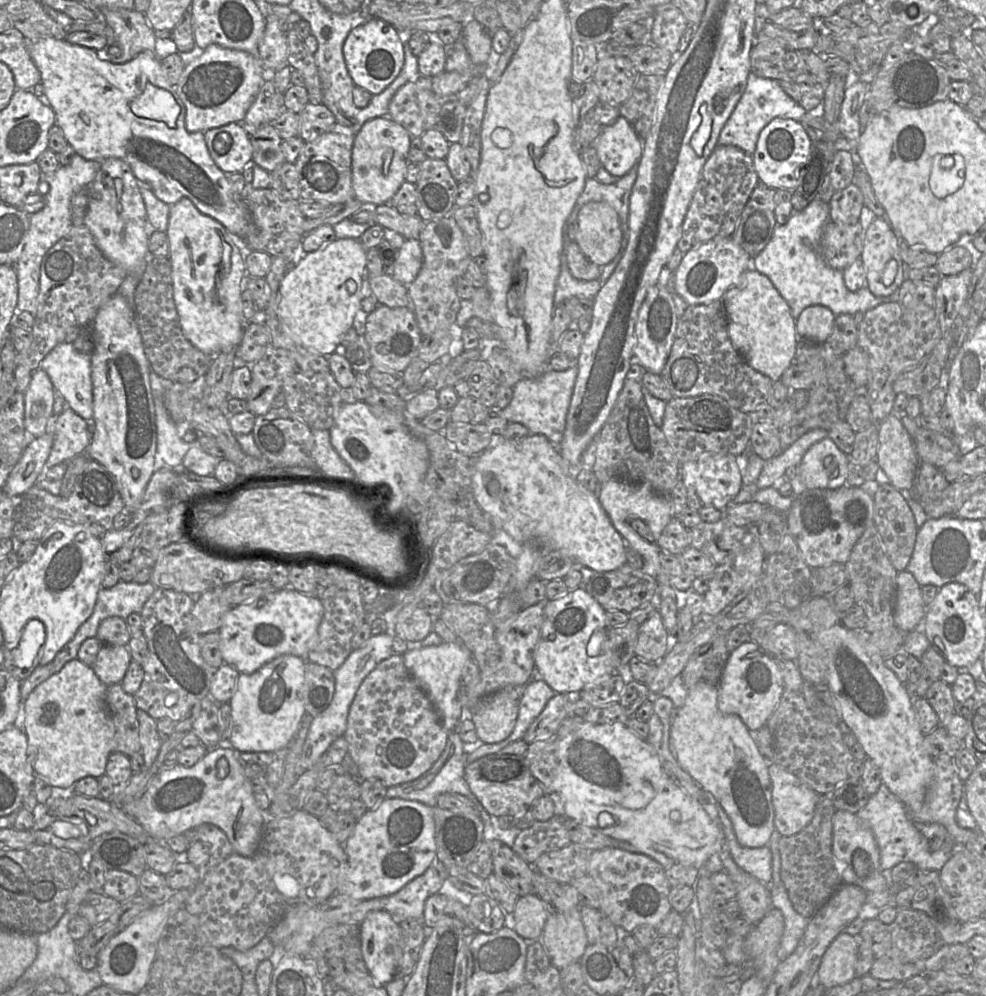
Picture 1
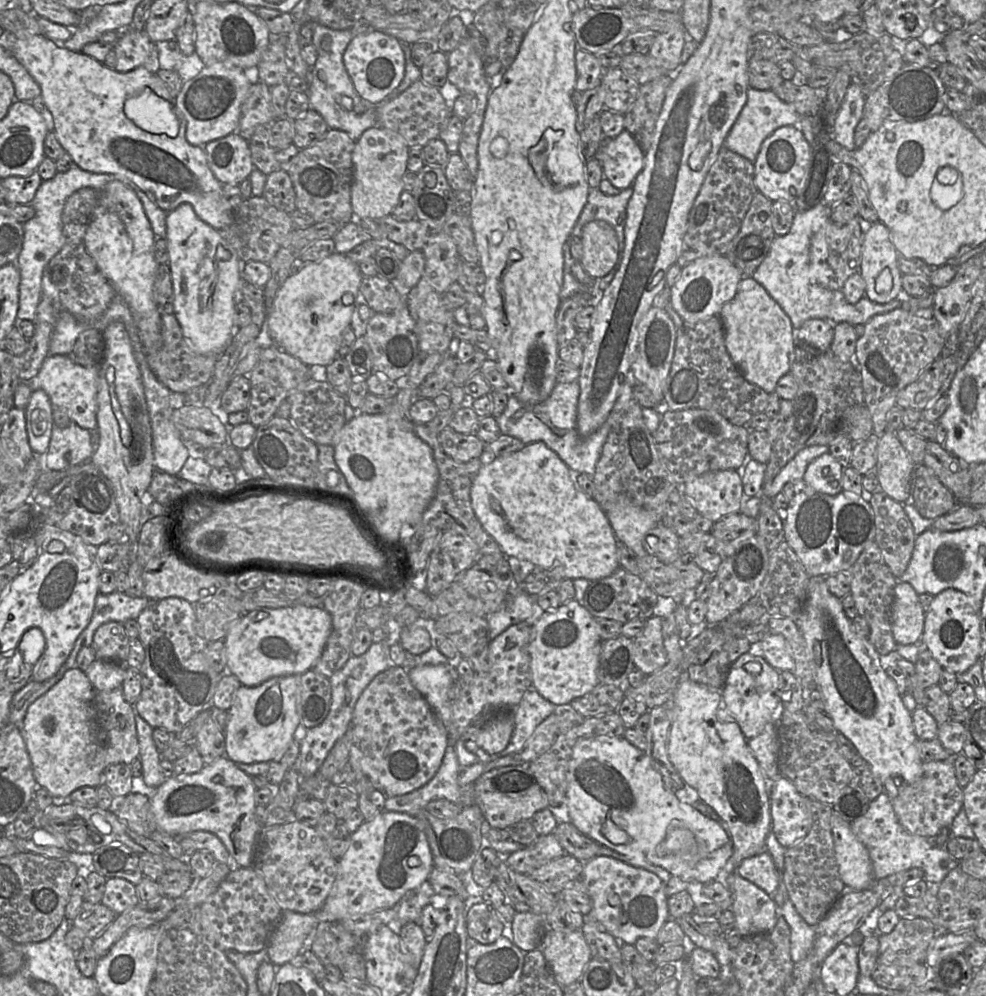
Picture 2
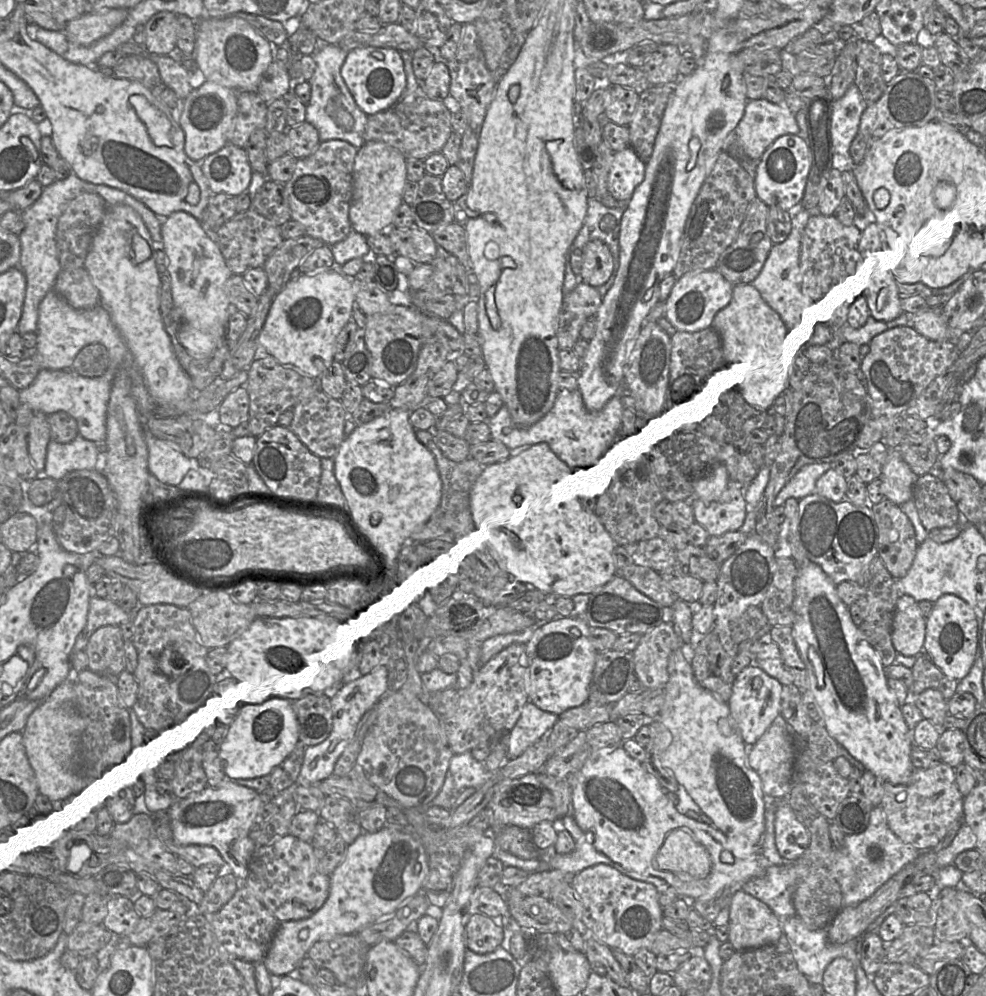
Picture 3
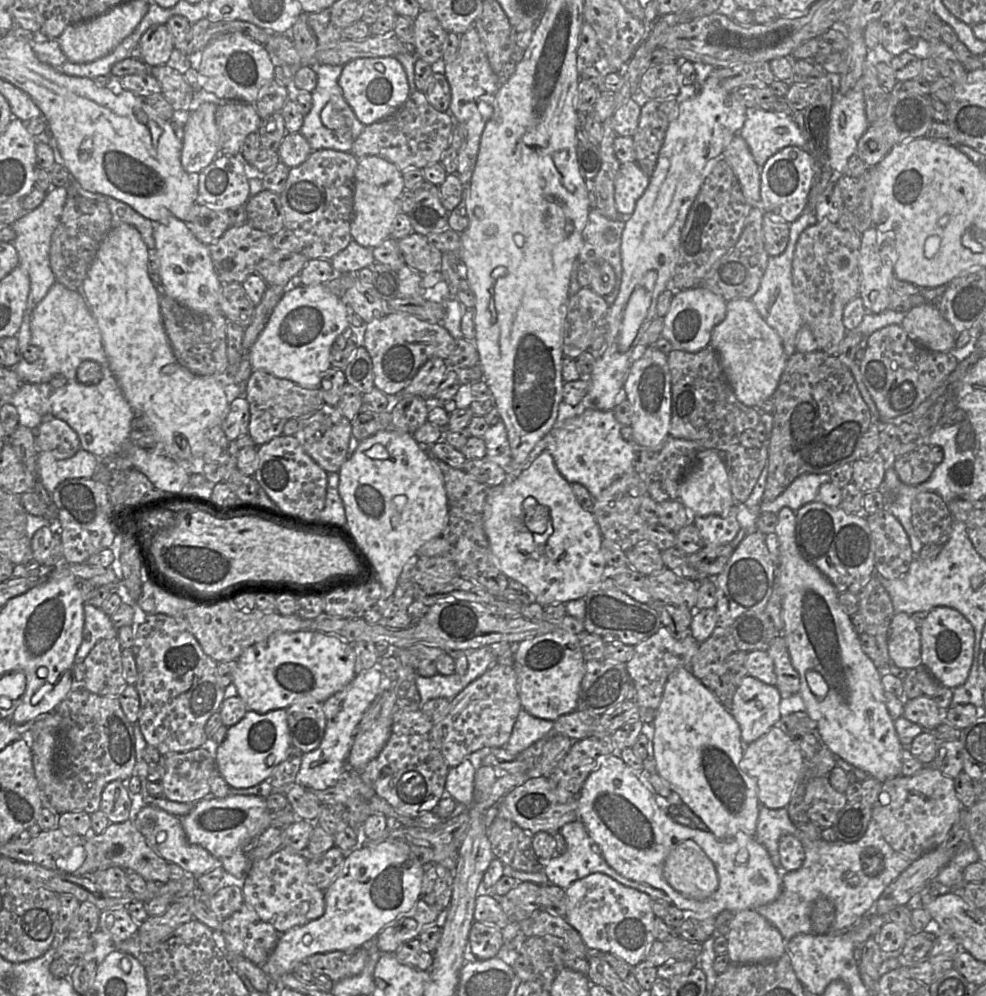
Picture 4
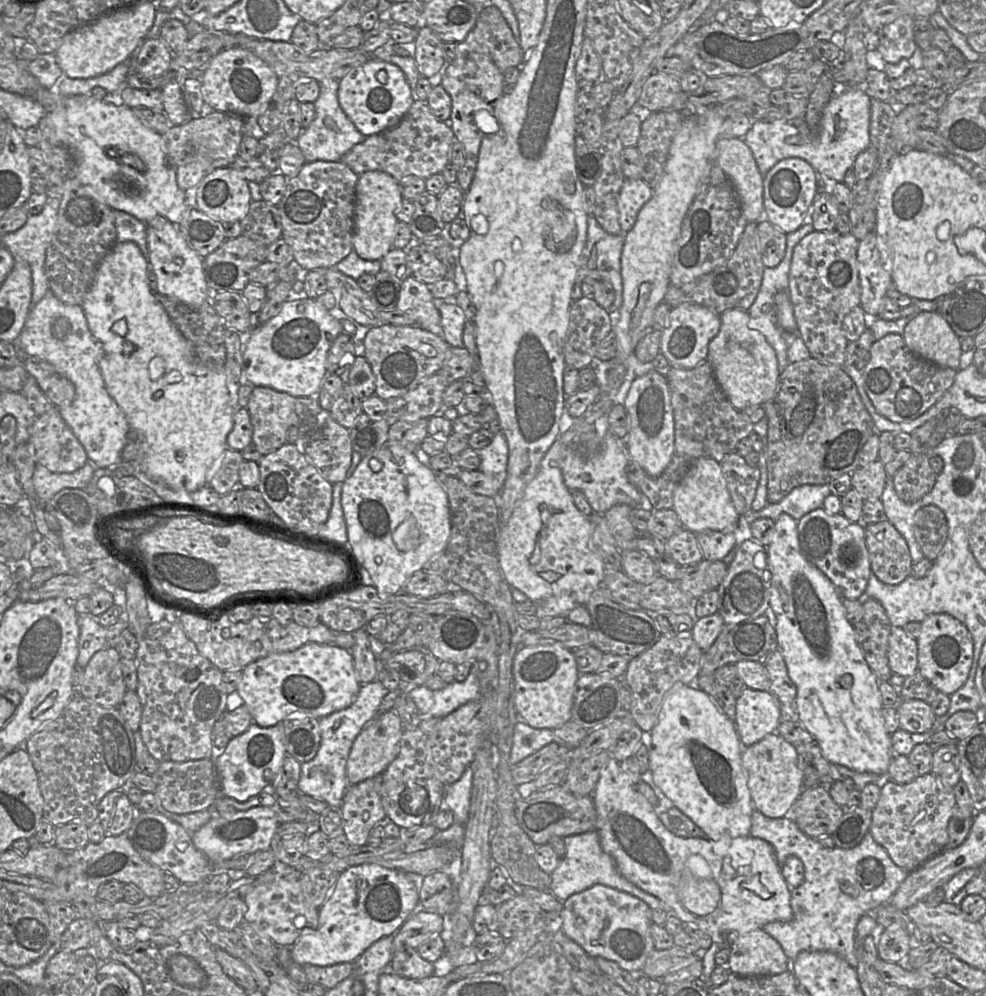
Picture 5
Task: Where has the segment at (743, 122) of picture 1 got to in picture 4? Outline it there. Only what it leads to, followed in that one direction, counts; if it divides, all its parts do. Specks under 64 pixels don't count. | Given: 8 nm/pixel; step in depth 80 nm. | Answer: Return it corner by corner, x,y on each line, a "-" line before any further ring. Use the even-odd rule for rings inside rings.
748,108
747,119
739,135
748,144
760,169
773,155
788,146
797,146
805,150
807,150
808,146
806,136
799,129
793,117
760,108

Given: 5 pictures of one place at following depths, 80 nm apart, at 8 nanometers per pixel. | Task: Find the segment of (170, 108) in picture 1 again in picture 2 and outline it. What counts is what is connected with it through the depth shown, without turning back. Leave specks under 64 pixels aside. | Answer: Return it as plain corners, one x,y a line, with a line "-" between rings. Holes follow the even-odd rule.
150,88
128,98
124,103
125,114
135,124
152,134
175,137
179,131
179,118
173,111
173,103
156,95

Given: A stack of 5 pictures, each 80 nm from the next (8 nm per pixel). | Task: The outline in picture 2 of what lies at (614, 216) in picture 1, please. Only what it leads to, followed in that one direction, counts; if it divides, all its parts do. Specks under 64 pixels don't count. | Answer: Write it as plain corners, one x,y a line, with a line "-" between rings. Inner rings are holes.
595,220
584,225
580,240
580,263
593,279
601,279
615,266
618,239
614,228
606,221

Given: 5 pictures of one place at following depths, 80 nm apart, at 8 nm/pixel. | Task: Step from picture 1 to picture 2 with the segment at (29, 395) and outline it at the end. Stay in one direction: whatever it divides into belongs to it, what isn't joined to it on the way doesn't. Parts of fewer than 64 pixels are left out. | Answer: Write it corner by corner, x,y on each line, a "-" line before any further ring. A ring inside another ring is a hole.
32,391
25,408
25,418
29,446
35,456
47,453
54,424
53,410
45,391

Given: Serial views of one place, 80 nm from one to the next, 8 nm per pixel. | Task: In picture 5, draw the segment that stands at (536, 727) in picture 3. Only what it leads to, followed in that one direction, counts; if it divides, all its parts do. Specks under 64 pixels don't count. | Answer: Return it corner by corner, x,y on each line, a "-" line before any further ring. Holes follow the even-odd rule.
519,720
513,731
509,763
514,766
553,741
553,730
535,729

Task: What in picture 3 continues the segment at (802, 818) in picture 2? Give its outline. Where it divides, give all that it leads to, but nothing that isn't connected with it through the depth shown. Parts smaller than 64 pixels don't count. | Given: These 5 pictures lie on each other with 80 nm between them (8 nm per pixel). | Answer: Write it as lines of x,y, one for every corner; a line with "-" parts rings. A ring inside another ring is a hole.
788,797
777,801
775,807
775,843
780,856
795,861
804,853
809,844
809,833
797,818

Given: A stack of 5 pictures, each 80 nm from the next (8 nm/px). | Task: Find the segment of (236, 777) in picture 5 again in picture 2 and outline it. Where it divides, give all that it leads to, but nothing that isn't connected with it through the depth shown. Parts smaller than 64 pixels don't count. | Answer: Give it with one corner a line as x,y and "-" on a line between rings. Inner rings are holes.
301,675
271,678
259,686
241,685
230,707
225,731
226,757
236,764
271,762
279,759
293,740
300,724
297,690

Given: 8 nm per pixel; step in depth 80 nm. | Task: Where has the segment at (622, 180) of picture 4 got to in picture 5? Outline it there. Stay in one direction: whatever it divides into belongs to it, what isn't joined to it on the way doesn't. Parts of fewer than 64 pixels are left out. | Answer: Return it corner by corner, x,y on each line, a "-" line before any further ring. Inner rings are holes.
642,178
624,180
617,202
623,235
633,228
640,210
652,195
653,189

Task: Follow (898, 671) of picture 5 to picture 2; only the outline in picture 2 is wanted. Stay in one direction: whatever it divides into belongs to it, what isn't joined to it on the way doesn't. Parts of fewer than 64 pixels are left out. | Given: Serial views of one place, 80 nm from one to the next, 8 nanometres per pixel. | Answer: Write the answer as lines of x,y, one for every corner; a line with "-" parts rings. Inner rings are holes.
898,581
892,606
892,633
897,644
921,642
925,614
915,589
907,582

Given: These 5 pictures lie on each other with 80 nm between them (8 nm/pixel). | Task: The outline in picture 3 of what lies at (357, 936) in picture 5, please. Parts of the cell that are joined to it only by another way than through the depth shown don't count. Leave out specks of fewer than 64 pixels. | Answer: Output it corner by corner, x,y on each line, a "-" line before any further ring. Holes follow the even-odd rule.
385,826
376,833
367,833
361,828
361,834
348,845
343,861
331,876
330,891
324,905
309,918
280,923
264,958
264,965
271,975
276,977
275,980
286,975
294,975
298,965
316,942
332,939
336,935
357,934
365,927
393,913
407,898
422,892
429,870
428,855
423,845
407,831

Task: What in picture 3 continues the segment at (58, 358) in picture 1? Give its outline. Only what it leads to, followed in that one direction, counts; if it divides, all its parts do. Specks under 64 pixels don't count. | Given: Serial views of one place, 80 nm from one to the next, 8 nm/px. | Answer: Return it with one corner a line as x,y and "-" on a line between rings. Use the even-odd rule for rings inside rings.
109,365
106,372
95,378
83,377
71,370
39,371
33,383
19,393
19,401
28,405
33,412
42,412
47,416
56,412
65,412
77,423
79,434
90,441
103,445
106,437
107,405
115,375
122,371

